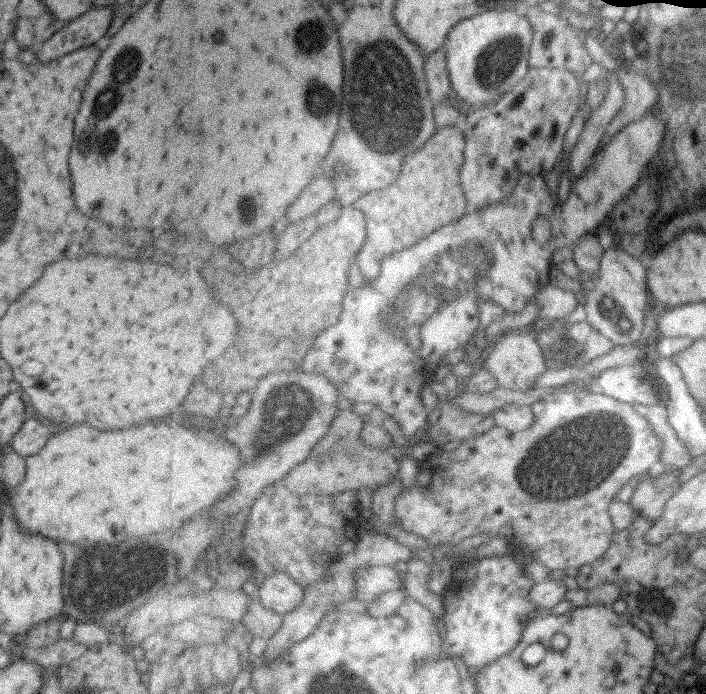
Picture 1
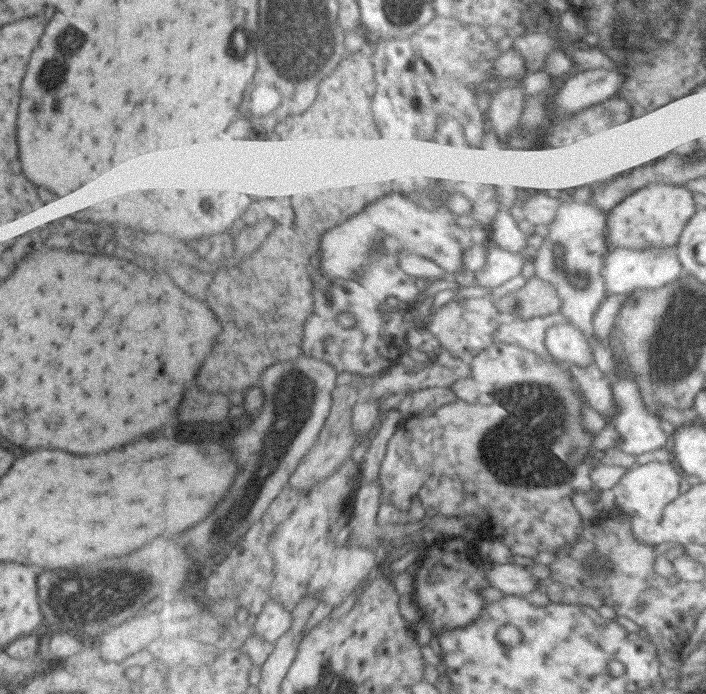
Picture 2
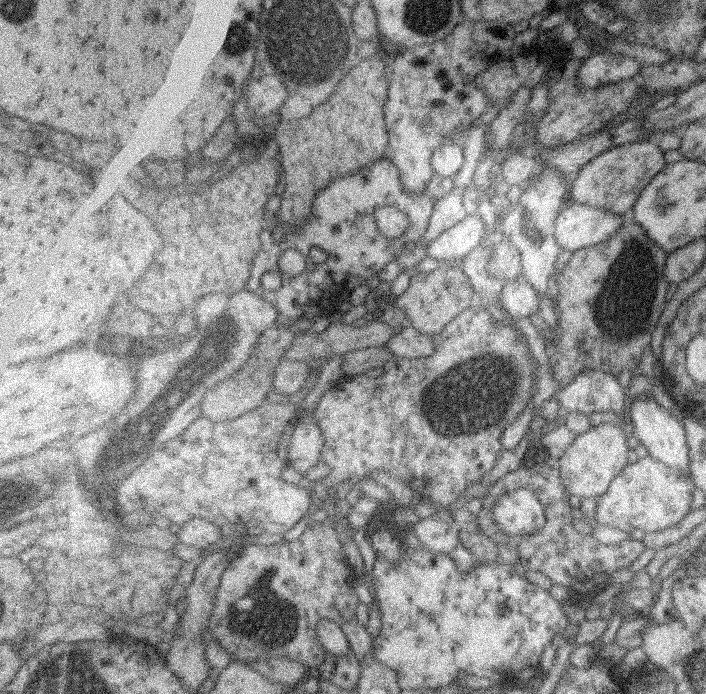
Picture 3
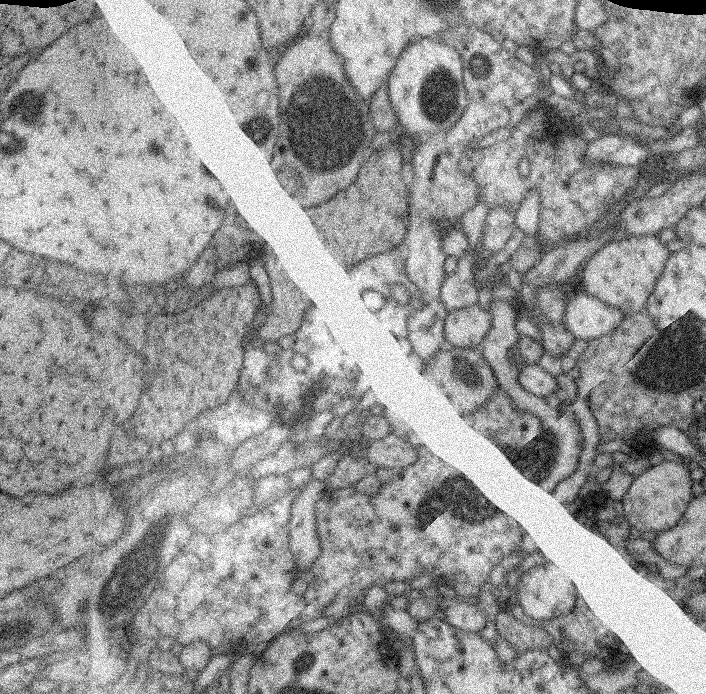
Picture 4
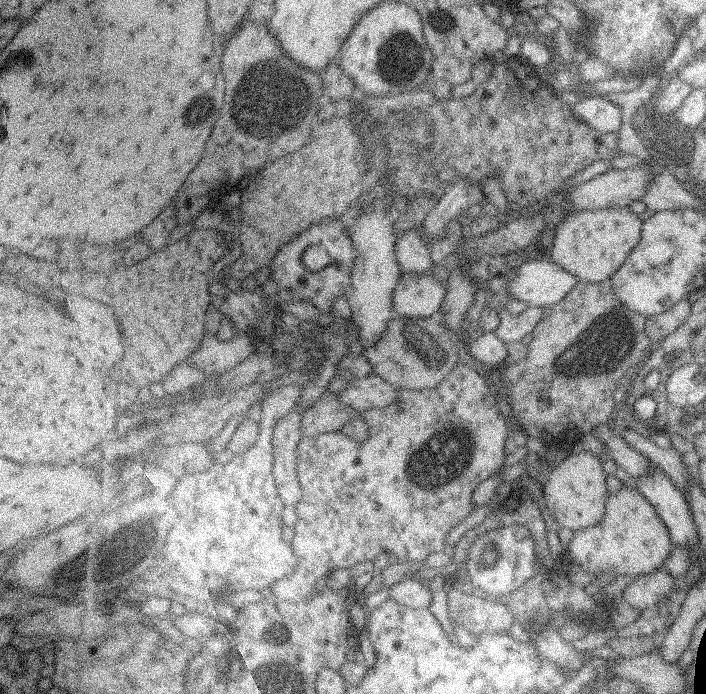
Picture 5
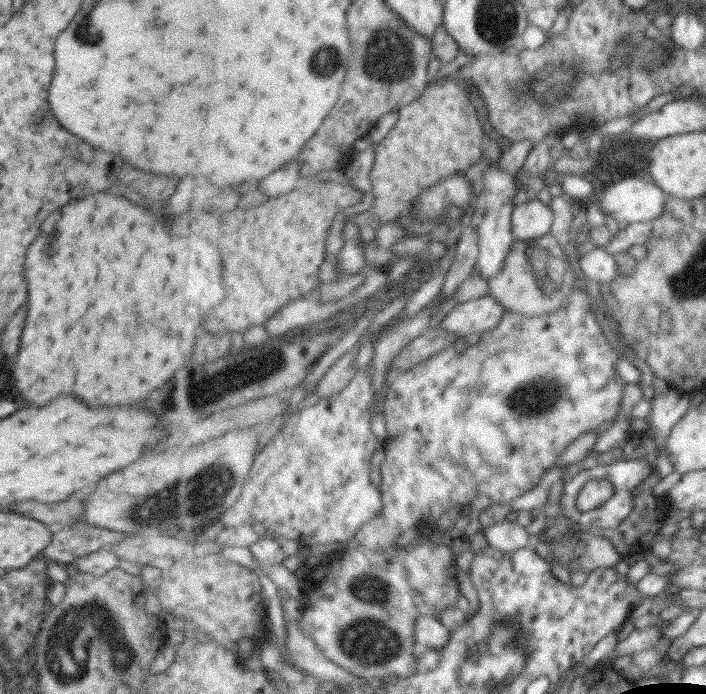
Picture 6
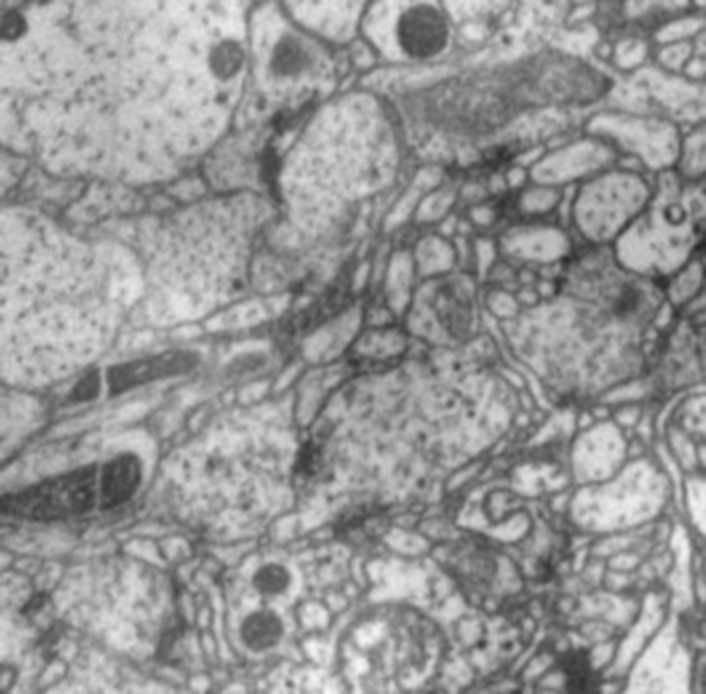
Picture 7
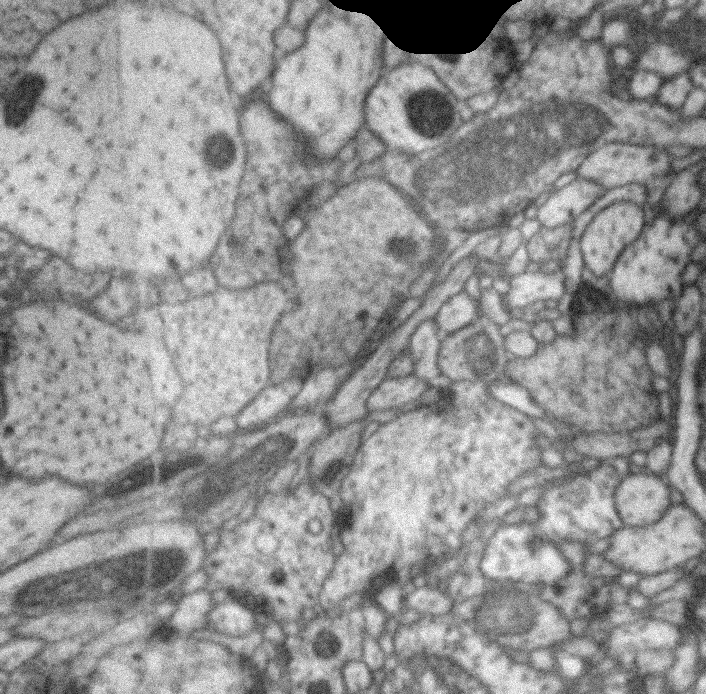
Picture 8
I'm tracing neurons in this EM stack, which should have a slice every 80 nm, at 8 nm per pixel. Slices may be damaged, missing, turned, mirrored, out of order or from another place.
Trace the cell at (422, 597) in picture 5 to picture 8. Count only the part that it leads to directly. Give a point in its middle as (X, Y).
(433, 602)

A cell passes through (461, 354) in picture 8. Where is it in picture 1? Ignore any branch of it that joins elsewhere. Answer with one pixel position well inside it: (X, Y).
(517, 362)

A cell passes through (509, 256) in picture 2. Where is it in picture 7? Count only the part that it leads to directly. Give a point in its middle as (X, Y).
(435, 257)

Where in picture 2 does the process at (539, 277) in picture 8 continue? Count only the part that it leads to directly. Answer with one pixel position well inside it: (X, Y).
(626, 271)

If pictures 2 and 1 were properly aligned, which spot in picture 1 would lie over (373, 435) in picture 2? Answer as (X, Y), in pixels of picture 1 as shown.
(382, 465)

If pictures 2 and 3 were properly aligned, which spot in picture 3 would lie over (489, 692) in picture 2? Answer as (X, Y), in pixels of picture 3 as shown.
(419, 647)

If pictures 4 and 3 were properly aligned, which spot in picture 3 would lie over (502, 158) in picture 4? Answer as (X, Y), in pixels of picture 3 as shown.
(497, 74)

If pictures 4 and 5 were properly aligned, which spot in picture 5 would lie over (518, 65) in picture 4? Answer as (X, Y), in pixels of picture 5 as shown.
(489, 22)

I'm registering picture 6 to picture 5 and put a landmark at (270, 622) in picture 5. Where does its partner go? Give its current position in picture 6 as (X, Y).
(361, 572)

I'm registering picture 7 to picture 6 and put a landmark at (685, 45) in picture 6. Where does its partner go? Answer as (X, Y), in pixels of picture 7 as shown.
(620, 74)

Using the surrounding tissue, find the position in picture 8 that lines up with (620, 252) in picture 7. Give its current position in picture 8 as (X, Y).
(623, 278)

